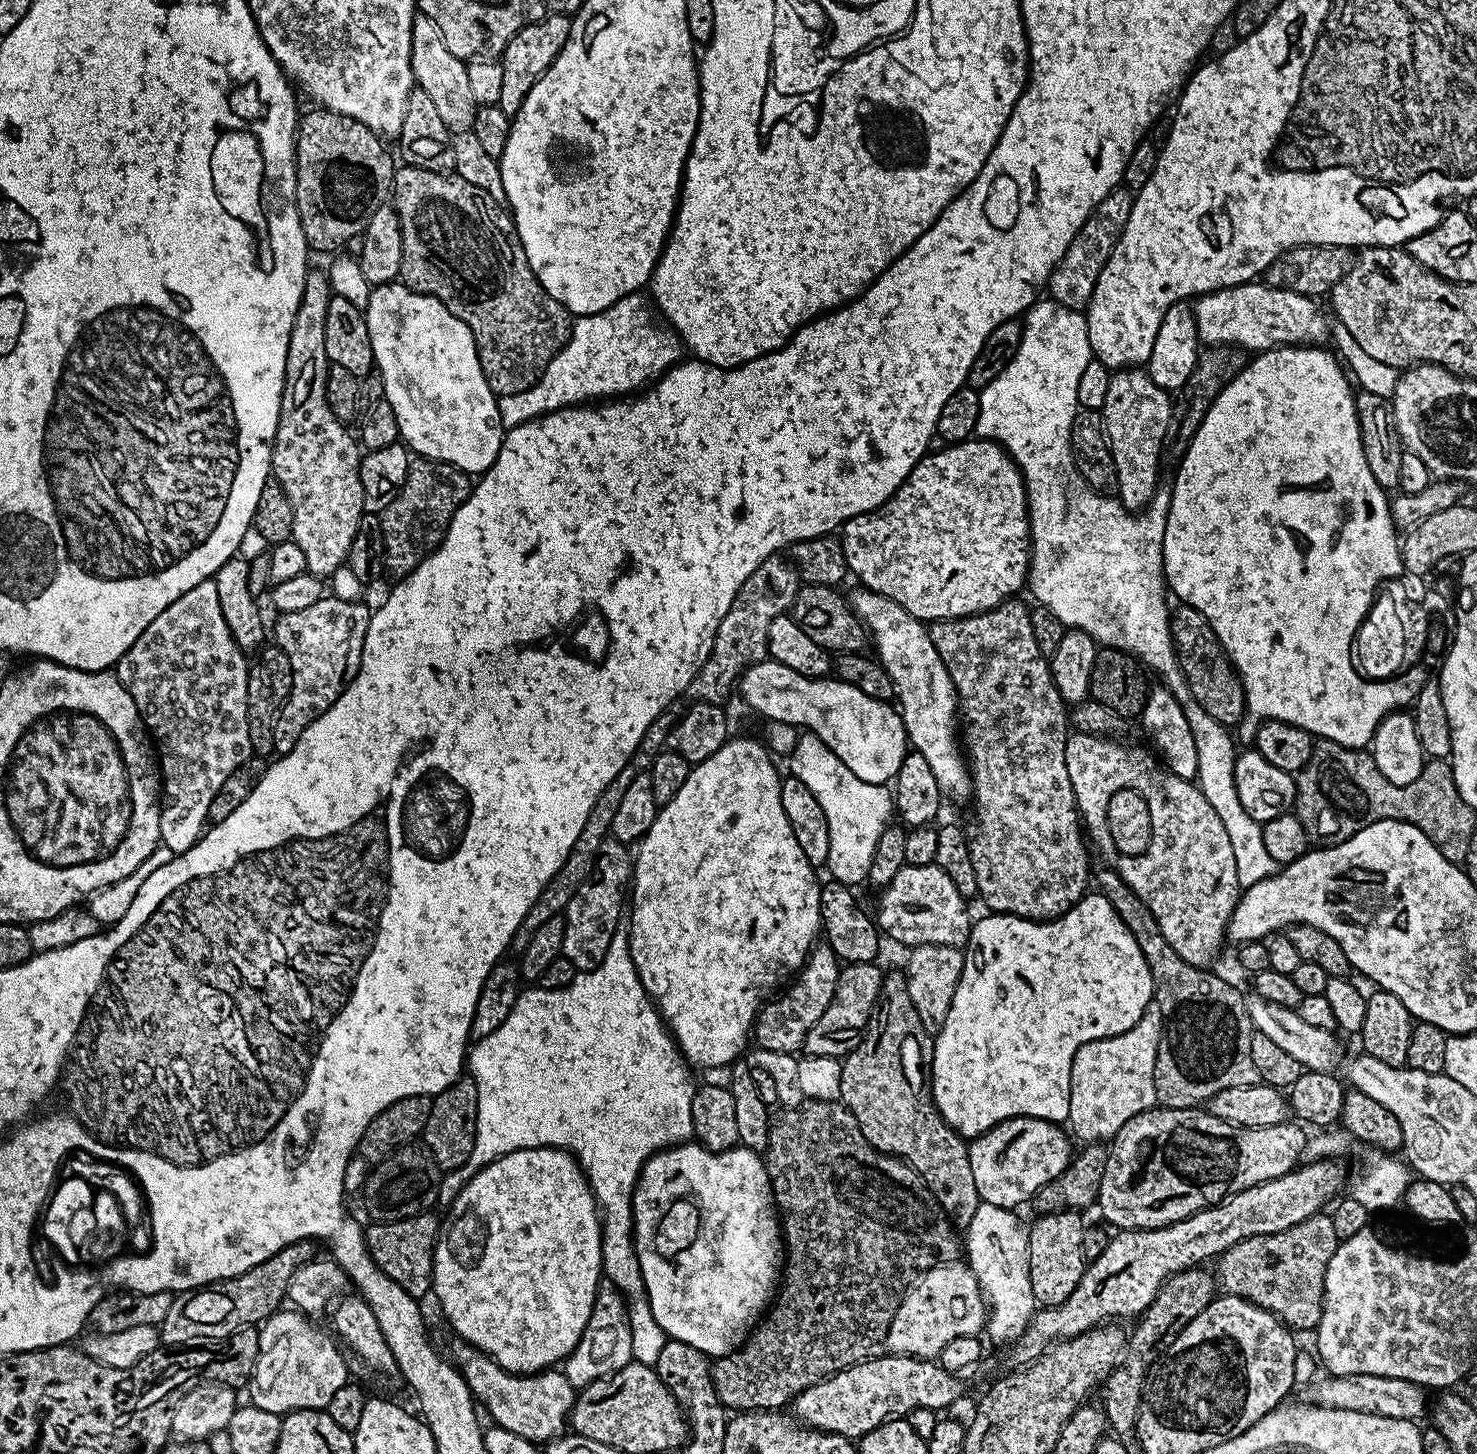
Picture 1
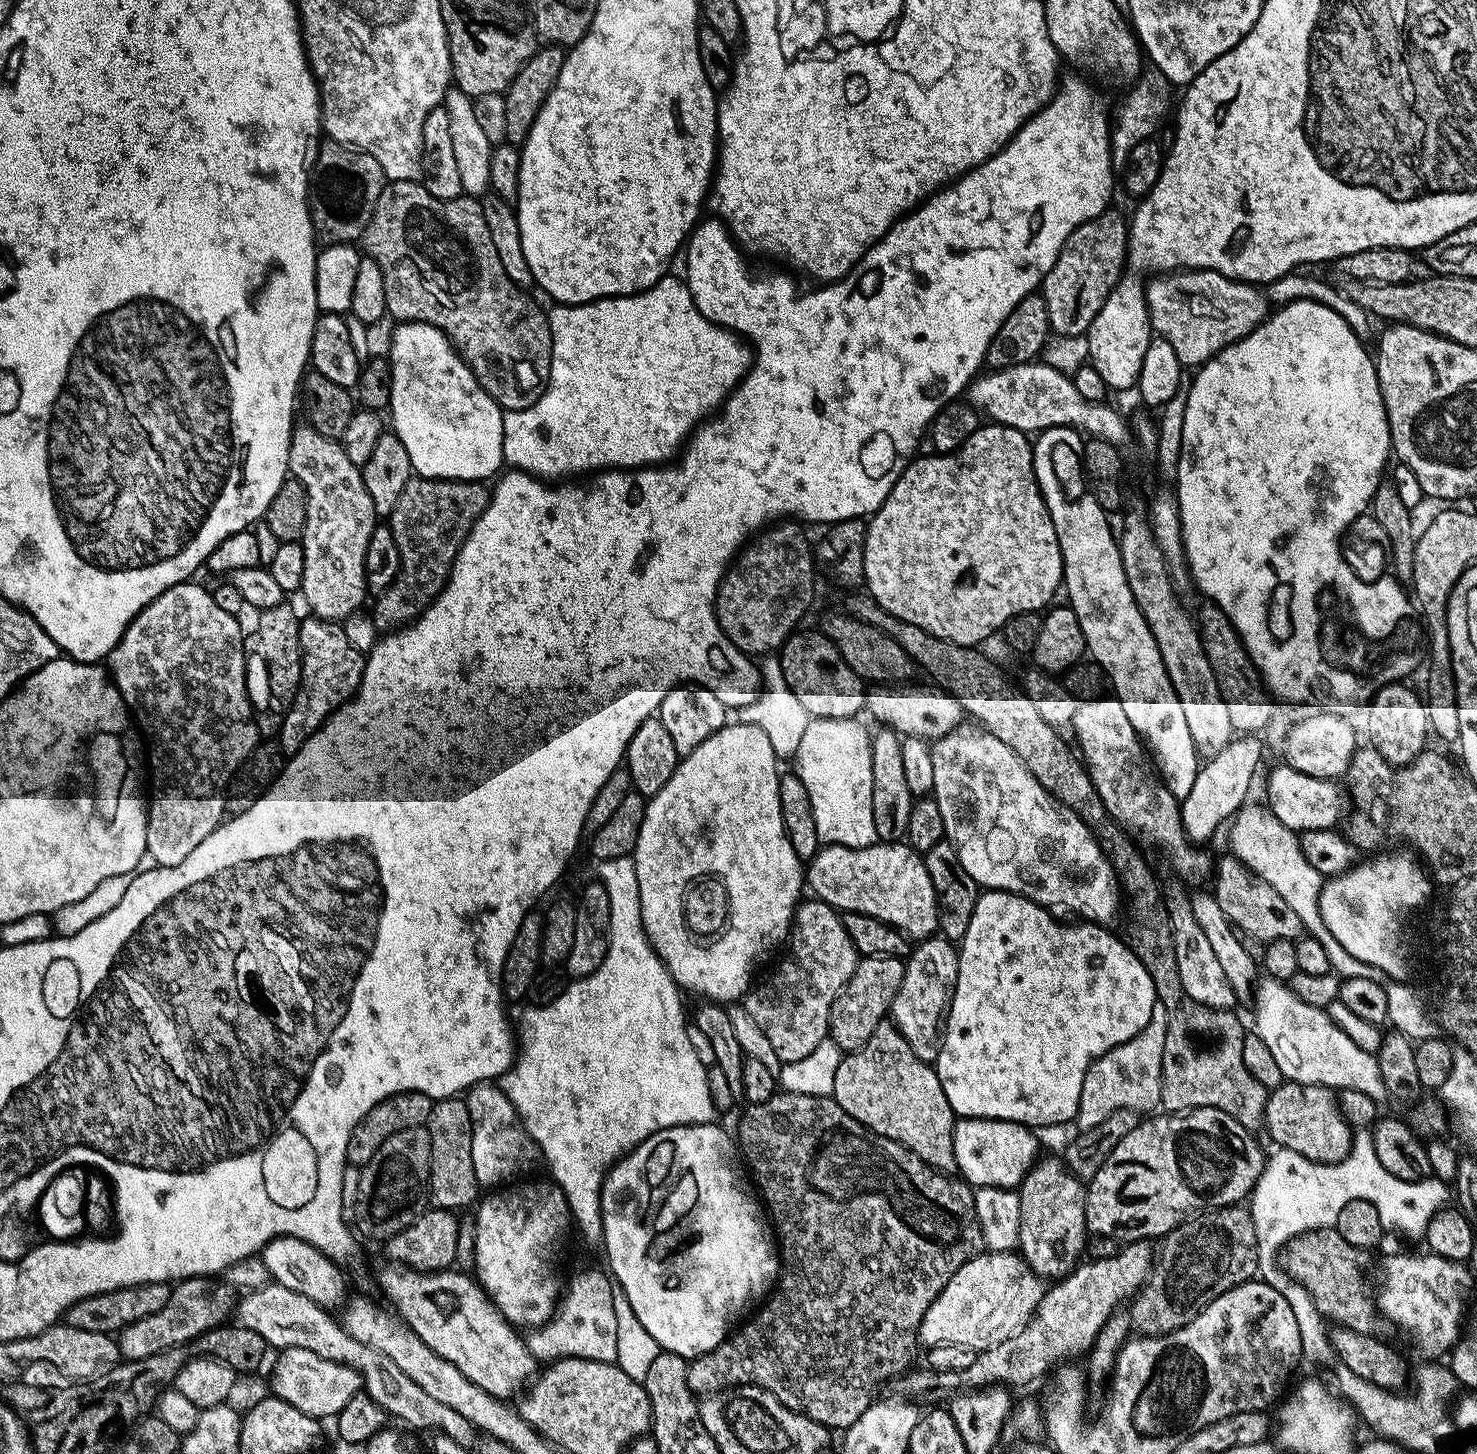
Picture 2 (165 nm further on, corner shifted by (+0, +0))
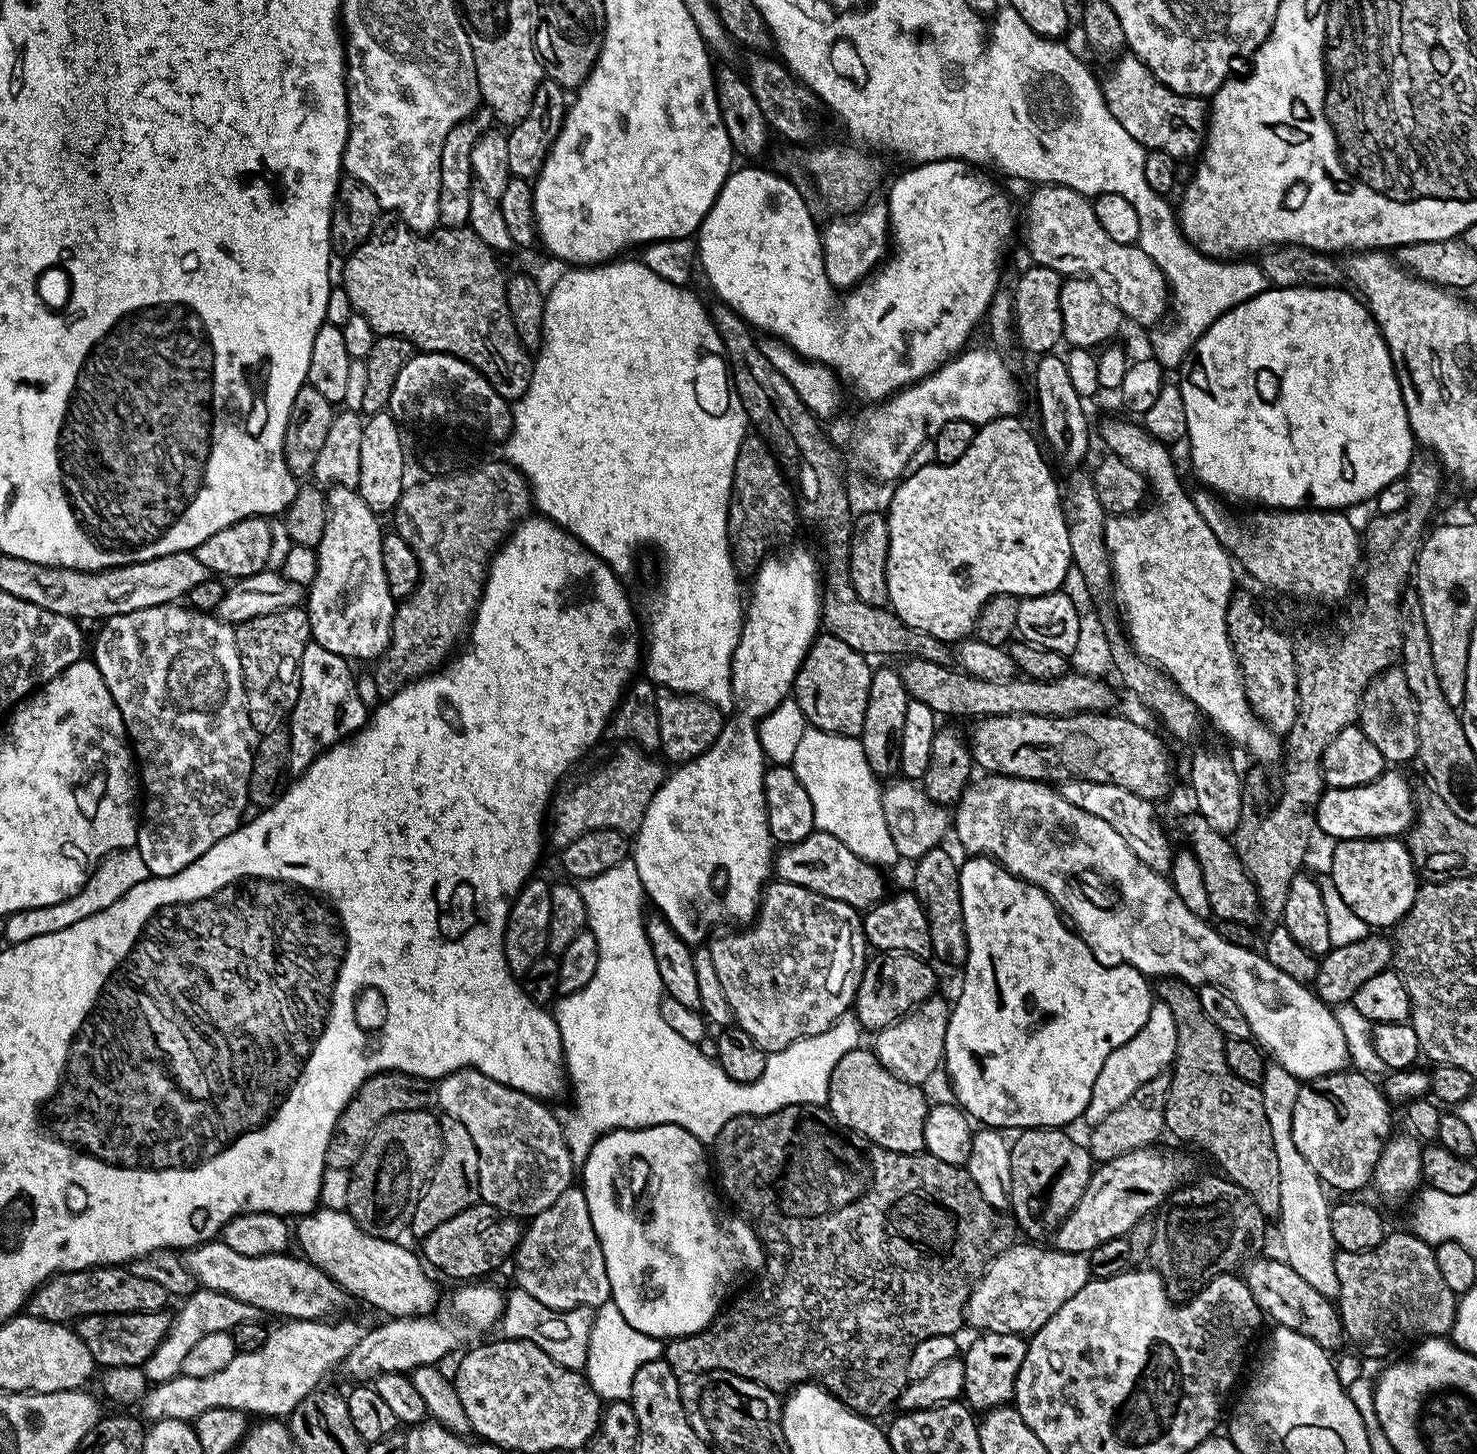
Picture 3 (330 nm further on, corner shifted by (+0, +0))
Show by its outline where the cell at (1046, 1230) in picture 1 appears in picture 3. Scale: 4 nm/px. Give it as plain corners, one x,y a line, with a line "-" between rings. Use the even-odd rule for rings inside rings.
1025,1128
1010,1144
1010,1212
1017,1229
1025,1237
1040,1238
1055,1233
1065,1218
1078,1206
1078,1198
1086,1190
1094,1171
1094,1161
1083,1143
1067,1136
1064,1128

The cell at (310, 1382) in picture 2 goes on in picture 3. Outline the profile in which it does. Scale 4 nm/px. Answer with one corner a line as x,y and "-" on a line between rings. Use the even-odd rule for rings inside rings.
464,1282
453,1287
456,1289
453,1290
448,1305
444,1309
441,1307
435,1314
388,1318
383,1321
385,1324
381,1328
376,1328
373,1332
372,1329
365,1331
362,1342
358,1342
358,1346
354,1346
354,1350
350,1350
348,1355
346,1369
348,1368
349,1374
357,1376
360,1379
357,1381
368,1382
382,1372
408,1374
413,1368
421,1368
423,1364
436,1366
441,1363
439,1360
443,1356
450,1355
455,1348
463,1349
469,1342
480,1338
475,1336
490,1331
495,1324
497,1327
504,1315
506,1296
494,1285
484,1283
488,1282

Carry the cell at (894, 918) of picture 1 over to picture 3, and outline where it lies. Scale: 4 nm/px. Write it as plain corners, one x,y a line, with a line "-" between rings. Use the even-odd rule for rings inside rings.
819,830
802,838
802,842
783,845
774,856
775,879
785,880
794,886
806,886
806,890
814,890
826,898
846,902
857,910
867,910
885,899
884,876
880,872
883,871
877,865
858,858
854,850
842,846
834,834

